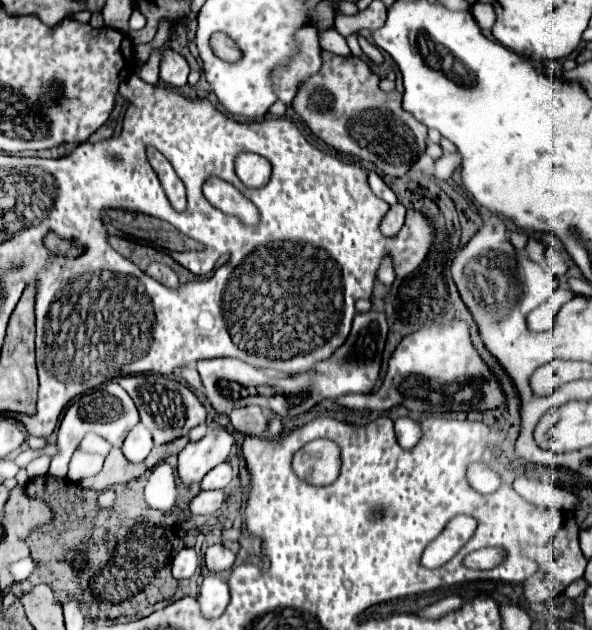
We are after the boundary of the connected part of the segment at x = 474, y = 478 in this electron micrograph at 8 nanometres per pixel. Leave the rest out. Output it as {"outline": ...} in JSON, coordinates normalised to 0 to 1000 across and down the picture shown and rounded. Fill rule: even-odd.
{"outline":[[[797,733],[791,740],[791,768],[811,781],[811,784],[831,784],[848,771],[848,759],[845,752],[838,752],[824,737],[818,733]]]}

